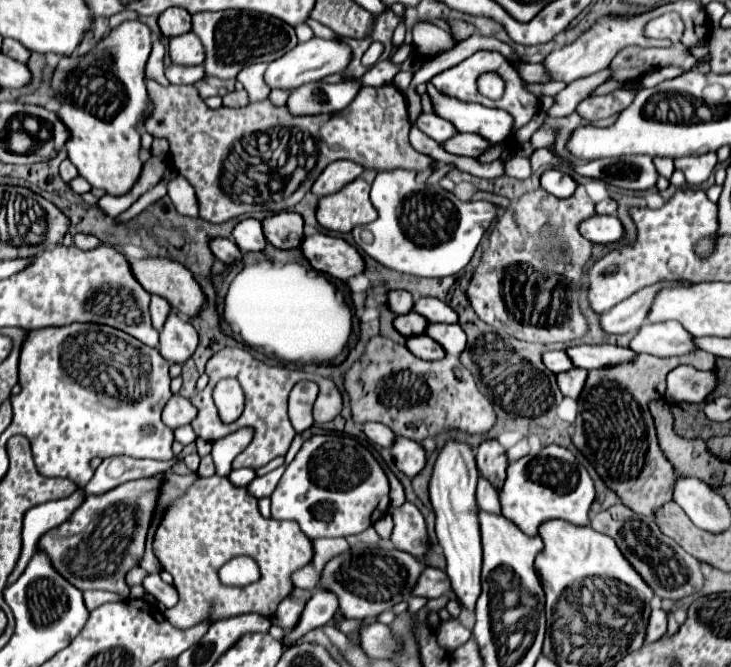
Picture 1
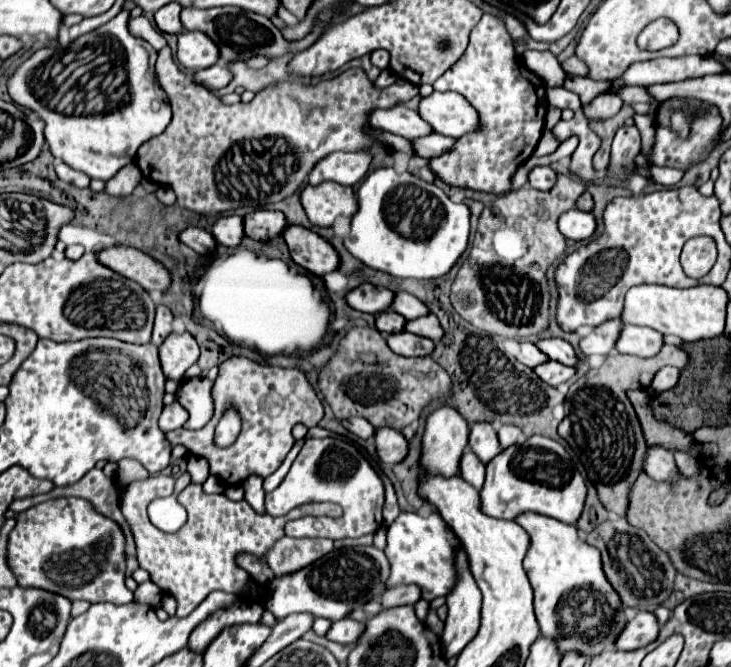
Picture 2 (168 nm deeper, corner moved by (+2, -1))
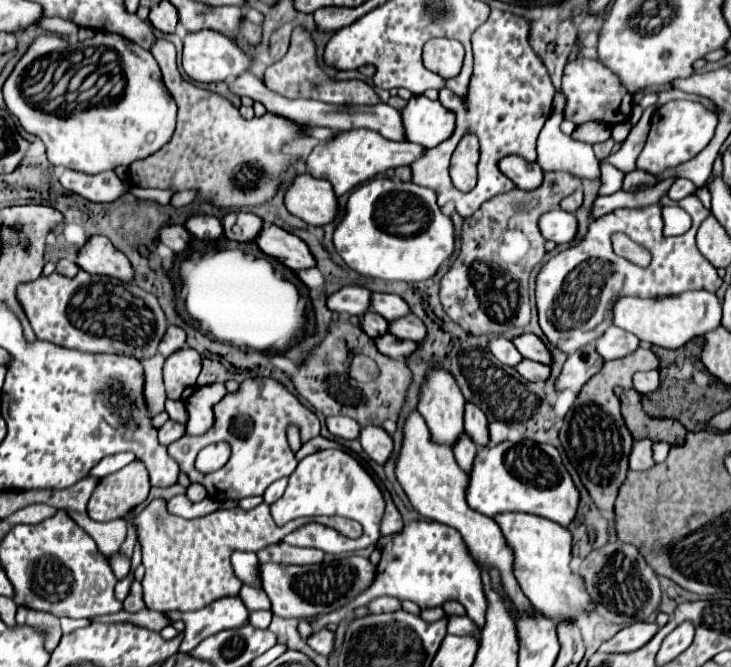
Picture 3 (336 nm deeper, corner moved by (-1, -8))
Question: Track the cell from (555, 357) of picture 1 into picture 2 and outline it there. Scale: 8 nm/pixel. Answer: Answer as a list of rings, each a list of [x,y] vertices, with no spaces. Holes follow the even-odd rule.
[[[525,340],[525,342],[521,342],[521,344],[519,344],[517,360],[519,360],[521,364],[529,366],[529,368],[535,368],[535,366],[539,366],[539,364],[547,362],[547,358],[545,358],[545,356],[537,350],[537,346],[535,346],[533,342],[529,342],[529,340]]]

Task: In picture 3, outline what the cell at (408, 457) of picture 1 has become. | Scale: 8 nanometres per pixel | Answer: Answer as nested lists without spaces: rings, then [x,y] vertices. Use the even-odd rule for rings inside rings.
[[[364,427],[358,441],[368,457],[380,465],[384,465],[394,451],[394,441],[382,427]]]

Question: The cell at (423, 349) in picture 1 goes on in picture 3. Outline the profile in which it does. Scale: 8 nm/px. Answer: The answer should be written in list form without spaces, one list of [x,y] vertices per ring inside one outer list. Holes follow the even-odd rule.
[[[386,333],[386,335],[380,335],[376,339],[376,347],[380,353],[392,357],[392,359],[406,359],[408,355],[412,355],[420,345],[414,343],[414,341],[404,341],[404,339],[398,339],[394,337],[392,333]]]

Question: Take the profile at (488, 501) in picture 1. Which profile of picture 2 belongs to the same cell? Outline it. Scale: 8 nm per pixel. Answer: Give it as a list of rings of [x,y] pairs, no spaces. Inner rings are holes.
[[[467,446],[463,456],[461,456],[461,468],[459,474],[477,490],[481,490],[481,484],[485,480],[485,464],[481,464],[481,460],[477,460],[477,456],[473,454],[473,450]]]

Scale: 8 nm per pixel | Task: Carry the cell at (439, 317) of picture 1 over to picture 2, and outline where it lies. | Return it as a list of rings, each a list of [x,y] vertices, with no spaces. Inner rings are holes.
[[[395,292],[391,310],[401,314],[405,320],[411,320],[411,318],[417,318],[417,316],[425,316],[425,312],[429,314],[429,308],[419,298],[415,298],[409,292]]]

